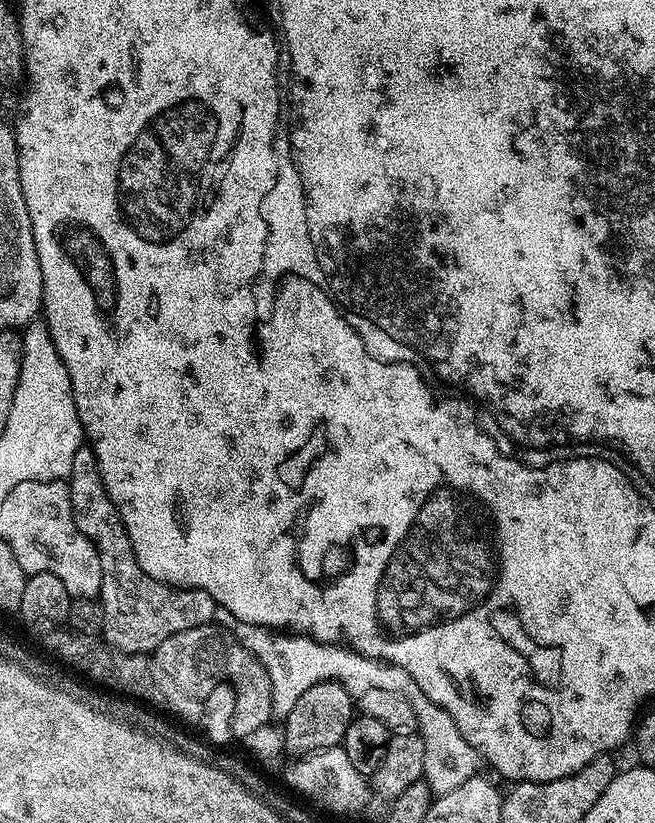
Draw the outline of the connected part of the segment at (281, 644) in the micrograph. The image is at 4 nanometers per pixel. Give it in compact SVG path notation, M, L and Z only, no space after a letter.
M217 607L214 620L220 627L234 633L238 642L242 642L242 646L246 646L246 650L250 650L250 654L262 662L272 686L273 717L287 718L290 710L294 710L298 698L302 698L310 686L318 686L318 682L334 680L354 698L366 694L366 690L391 690L394 694L402 694L402 698L414 706L416 727L426 754L422 779L436 796L450 794L450 790L462 786L462 782L481 771L482 757L476 753L474 746L470 746L470 742L466 742L466 738L462 738L462 730L458 730L448 710L438 706L438 702L426 698L426 694L422 694L422 686L418 686L418 682L414 682L414 678L410 678L402 666L370 658L367 654L356 652L342 644L323 644L318 638L263 628L251 624L249 620L234 620L230 610L222 607Z

